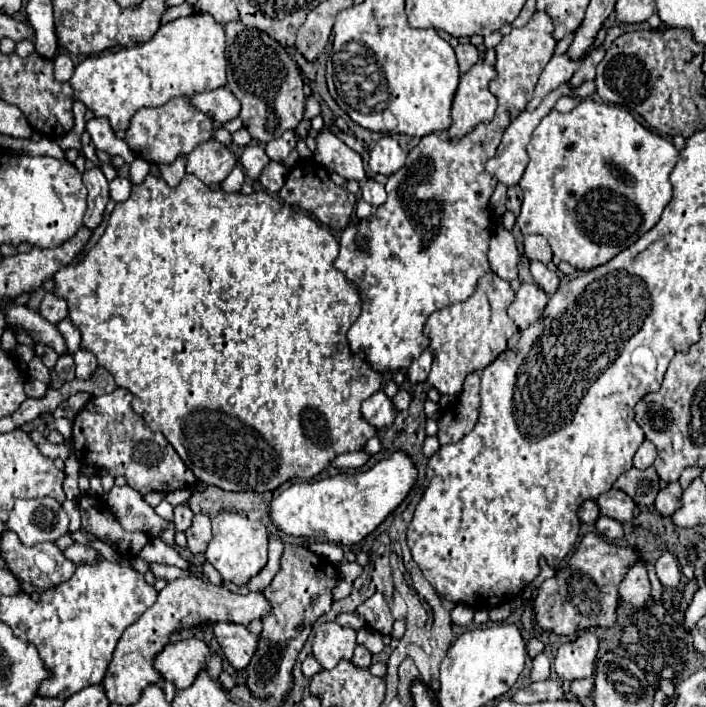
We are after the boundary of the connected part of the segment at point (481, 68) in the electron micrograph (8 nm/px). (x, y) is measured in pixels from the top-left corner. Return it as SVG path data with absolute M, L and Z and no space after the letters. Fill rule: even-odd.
M477 62L469 72L465 72L461 76L459 88L453 98L453 108L451 108L453 124L447 128L449 138L463 138L473 126L477 126L481 122L489 122L493 118L495 108L497 108L497 100L495 100L495 96L491 96L489 88L487 88L493 78L495 78L495 68L487 66L485 62Z

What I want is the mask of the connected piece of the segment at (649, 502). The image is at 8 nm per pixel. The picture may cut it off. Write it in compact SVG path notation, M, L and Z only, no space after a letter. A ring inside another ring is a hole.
M653 466L647 470L629 468L623 476L617 478L617 482L613 486L623 490L625 494L629 494L637 506L649 508L649 506L653 506L657 492L659 492L659 476Z

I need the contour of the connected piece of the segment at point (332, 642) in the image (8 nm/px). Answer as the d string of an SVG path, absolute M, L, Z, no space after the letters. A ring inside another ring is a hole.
M325 622L317 628L313 656L325 670L333 670L341 658L351 660L355 646L357 642L353 628L343 628L337 622Z

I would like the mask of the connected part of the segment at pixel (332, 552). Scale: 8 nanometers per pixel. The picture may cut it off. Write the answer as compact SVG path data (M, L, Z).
M313 542L307 548L311 548L319 556L323 556L325 560L331 560L333 564L345 564L347 562L345 554L343 554L343 548L339 544L333 544L333 542Z

